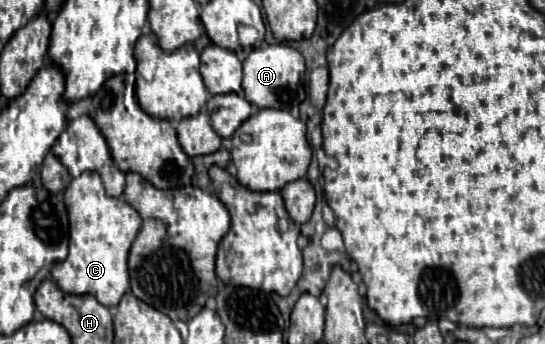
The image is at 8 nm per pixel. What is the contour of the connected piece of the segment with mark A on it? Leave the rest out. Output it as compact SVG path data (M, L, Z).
M283 43L261 45L253 49L243 61L242 89L245 91L245 99L261 109L273 107L293 111L305 97L303 75L305 75L305 59L297 49Z

